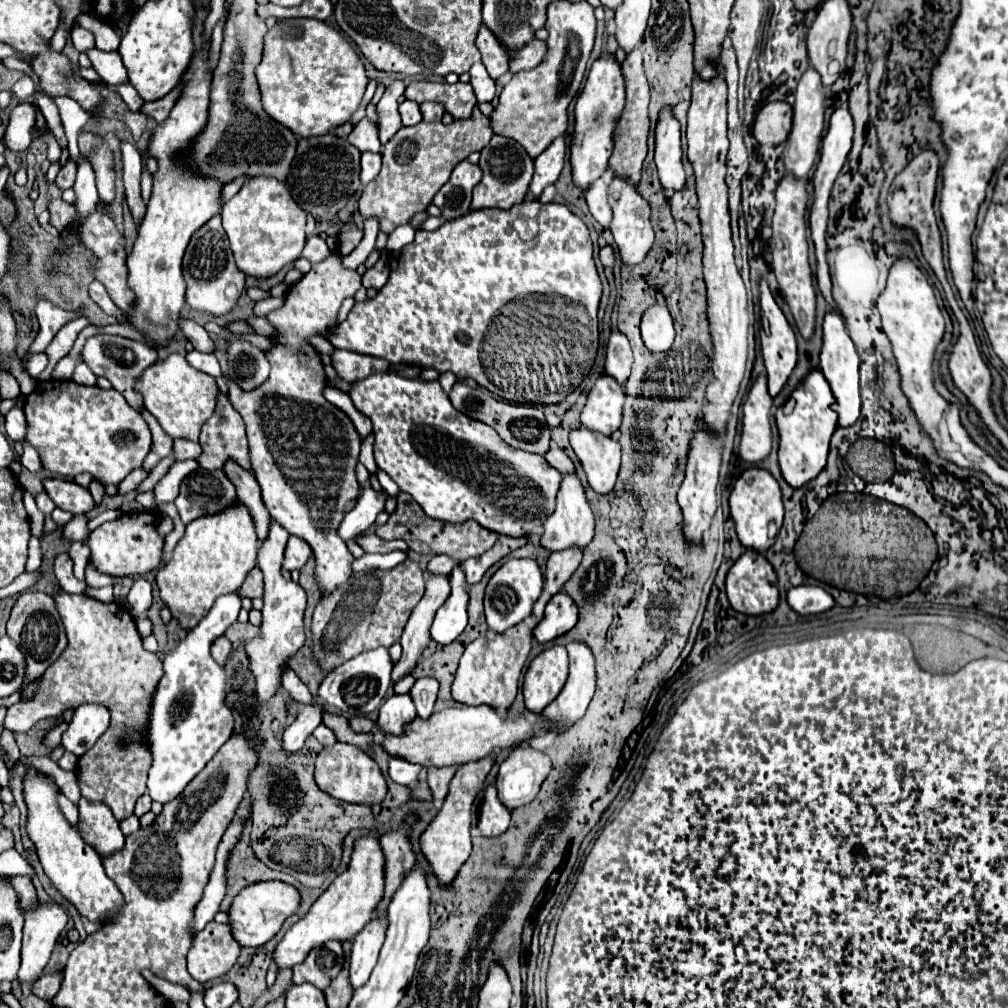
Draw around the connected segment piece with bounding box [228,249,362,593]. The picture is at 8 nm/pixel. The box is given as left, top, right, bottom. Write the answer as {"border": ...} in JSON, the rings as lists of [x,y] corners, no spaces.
{"border":[[[332,249],[332,257],[326,257],[324,261],[312,265],[312,269],[296,285],[290,287],[284,307],[266,315],[278,329],[278,335],[272,339],[274,341],[272,349],[266,351],[266,357],[272,365],[268,381],[254,391],[242,391],[234,381],[228,381],[230,403],[246,423],[252,455],[252,471],[262,487],[264,505],[268,507],[274,521],[278,521],[290,535],[304,539],[312,547],[316,559],[316,579],[324,593],[332,593],[352,573],[350,563],[354,561],[354,557],[350,555],[346,543],[340,541],[336,529],[344,513],[348,513],[348,509],[356,505],[360,485],[356,481],[354,467],[358,463],[362,439],[356,433],[352,421],[340,409],[336,409],[324,399],[322,395],[322,389],[326,385],[324,367],[316,349],[306,343],[306,337],[334,327],[342,301],[346,297],[354,297],[354,293],[360,287],[362,287],[360,275],[356,271],[344,269],[342,257],[336,255],[336,249]]]}

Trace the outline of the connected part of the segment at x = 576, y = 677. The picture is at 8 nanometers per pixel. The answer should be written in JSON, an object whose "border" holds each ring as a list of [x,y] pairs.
{"border":[[[568,643],[566,645],[568,655],[570,655],[570,675],[568,681],[564,685],[564,689],[560,691],[560,695],[542,711],[542,723],[548,729],[556,729],[556,731],[566,731],[568,727],[572,727],[576,721],[580,721],[588,709],[588,703],[592,701],[594,695],[594,685],[596,685],[596,673],[594,673],[594,655],[592,651],[584,645],[584,643]]]}

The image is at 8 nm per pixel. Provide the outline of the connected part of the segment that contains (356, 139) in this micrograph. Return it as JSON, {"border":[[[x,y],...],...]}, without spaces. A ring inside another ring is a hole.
{"border":[[[364,117],[356,127],[354,131],[350,133],[348,141],[352,145],[356,145],[360,151],[374,151],[378,153],[380,151],[380,141],[378,141],[378,125],[372,125],[372,121],[368,121],[368,117]]]}

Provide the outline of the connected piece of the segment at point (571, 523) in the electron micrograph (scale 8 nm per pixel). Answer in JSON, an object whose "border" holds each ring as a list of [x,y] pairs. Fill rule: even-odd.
{"border":[[[576,473],[564,475],[558,497],[556,497],[556,509],[554,509],[552,517],[548,517],[544,527],[546,527],[546,531],[540,537],[540,545],[550,553],[564,551],[570,547],[586,549],[586,545],[592,541],[592,537],[594,537],[594,515],[592,515],[592,509],[584,497],[584,489],[582,489],[582,483],[576,477]]]}

